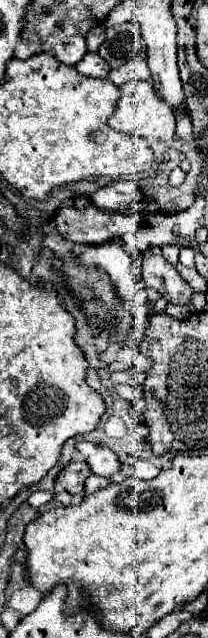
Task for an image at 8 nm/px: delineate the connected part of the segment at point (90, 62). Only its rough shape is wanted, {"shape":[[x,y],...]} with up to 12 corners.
{"shape":[[87,53],[75,67],[87,77],[107,77],[109,63]]}

